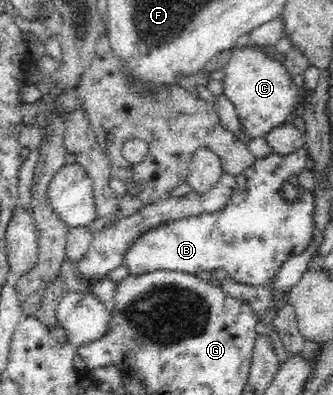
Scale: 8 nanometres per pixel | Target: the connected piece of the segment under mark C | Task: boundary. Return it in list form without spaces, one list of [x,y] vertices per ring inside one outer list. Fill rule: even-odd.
[[[232,47],[232,56],[223,66],[223,94],[234,104],[240,128],[249,138],[264,138],[272,128],[286,122],[288,114],[301,108],[303,90],[294,85],[293,77],[280,61],[272,59],[263,47]]]

